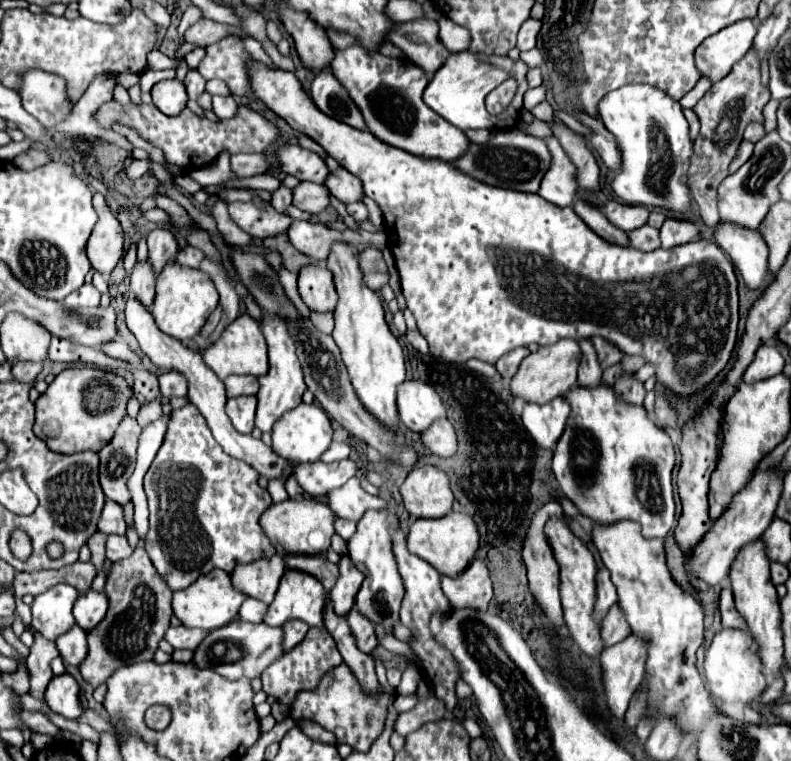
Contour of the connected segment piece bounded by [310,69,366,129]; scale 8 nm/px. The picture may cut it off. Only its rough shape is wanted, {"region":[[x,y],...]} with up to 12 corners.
{"region":[[324,69],[310,95],[322,113],[366,129],[348,91]]}

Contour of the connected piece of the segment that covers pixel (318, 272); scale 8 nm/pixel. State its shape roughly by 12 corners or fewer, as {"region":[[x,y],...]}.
{"region":[[326,265],[298,273],[302,301],[312,311],[332,311],[336,289]]}

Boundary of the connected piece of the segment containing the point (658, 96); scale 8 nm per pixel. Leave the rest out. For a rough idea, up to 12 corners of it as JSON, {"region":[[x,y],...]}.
{"region":[[646,83],[600,101],[628,205],[692,209],[694,141],[680,103]]}

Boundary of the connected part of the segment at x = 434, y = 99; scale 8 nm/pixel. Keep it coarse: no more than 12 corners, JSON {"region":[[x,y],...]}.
{"region":[[452,53],[424,103],[454,127],[498,129],[485,97],[506,79],[528,89],[522,61]]}

